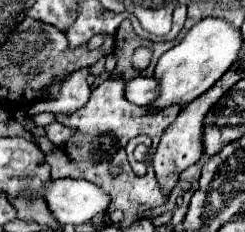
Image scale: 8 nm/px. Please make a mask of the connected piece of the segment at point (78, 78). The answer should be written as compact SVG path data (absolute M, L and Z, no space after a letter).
M88 68L68 74L68 78L60 86L58 96L54 100L48 100L48 102L32 104L30 106L32 114L34 112L52 112L52 114L58 114L58 112L72 112L72 110L82 108L88 102L88 98L90 98L90 86L86 82L88 74L90 74Z

